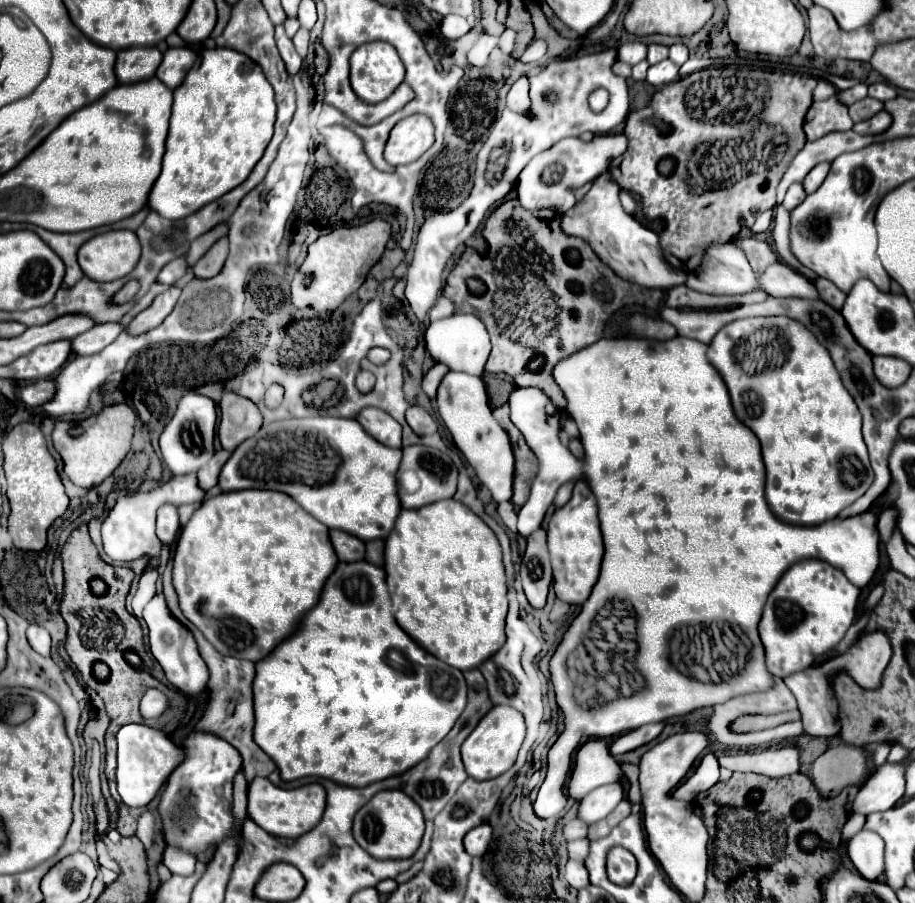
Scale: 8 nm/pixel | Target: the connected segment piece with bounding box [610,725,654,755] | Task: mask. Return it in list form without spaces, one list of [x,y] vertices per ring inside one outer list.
[[[642,725],[634,731],[628,731],[624,735],[618,735],[612,739],[610,743],[610,753],[612,755],[618,755],[618,753],[626,753],[626,751],[632,751],[640,745],[646,745],[648,741],[654,739],[654,733],[652,733],[652,727],[650,725]]]

